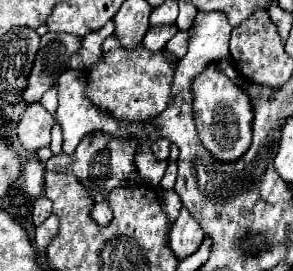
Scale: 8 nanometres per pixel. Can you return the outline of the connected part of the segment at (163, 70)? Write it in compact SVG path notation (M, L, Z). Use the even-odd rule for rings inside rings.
M110 36L102 42L100 60L84 70L84 76L86 76L84 94L88 96L88 100L94 106L98 106L106 114L112 114L120 122L150 122L158 114L162 114L170 102L170 84L172 84L172 76L174 76L176 66L178 66L178 60L174 60L166 50L150 52L140 44L134 52L126 52L126 48L122 48L118 44L118 38Z

